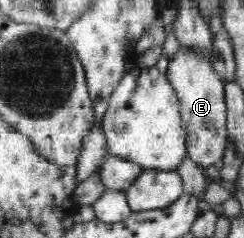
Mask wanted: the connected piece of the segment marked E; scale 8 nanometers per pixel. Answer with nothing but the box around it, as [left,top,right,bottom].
[165,49,228,169]

